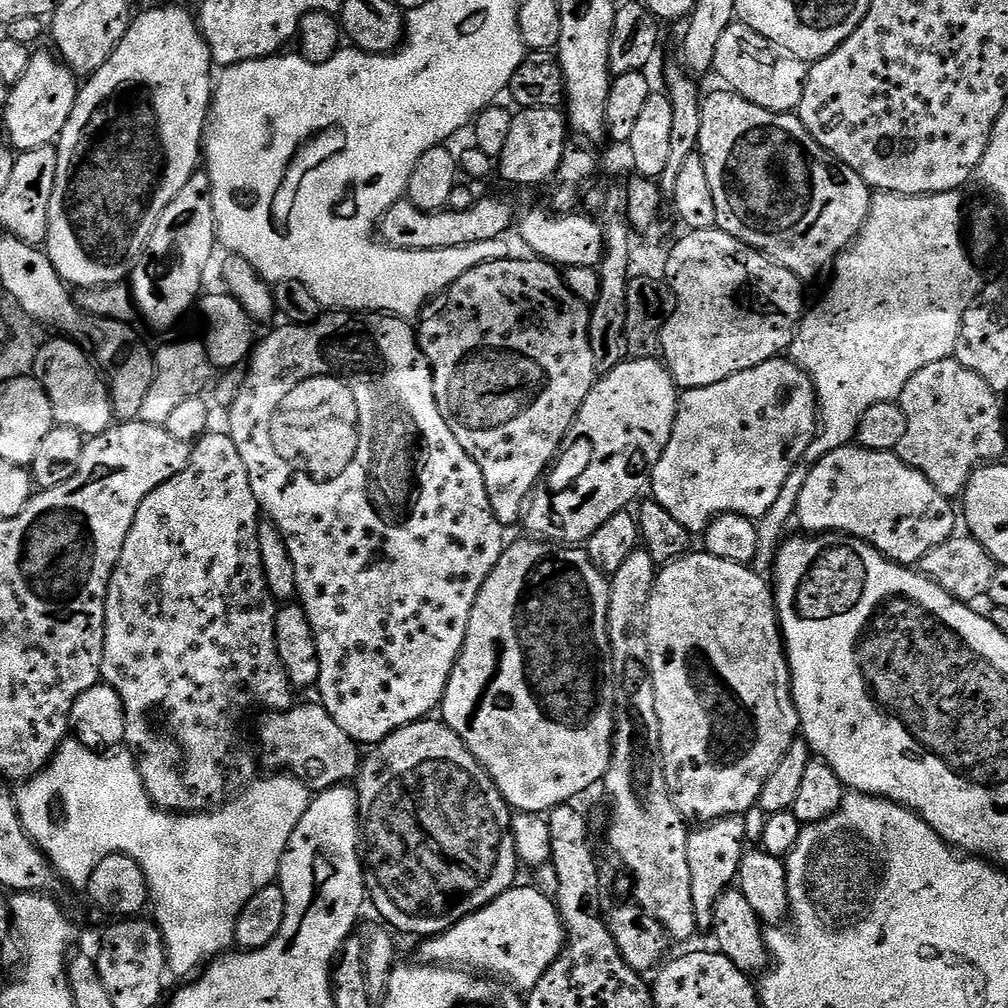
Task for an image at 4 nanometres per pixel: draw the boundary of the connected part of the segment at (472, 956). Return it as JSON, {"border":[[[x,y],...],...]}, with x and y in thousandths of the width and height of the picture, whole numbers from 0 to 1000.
{"border":[[[509,879],[499,885],[490,895],[486,895],[478,903],[458,911],[446,923],[438,925],[435,929],[424,930],[417,940],[416,951],[423,956],[434,958],[459,958],[464,962],[475,962],[488,970],[495,970],[513,982],[526,982],[542,966],[542,962],[552,952],[556,951],[562,936],[560,916],[556,914],[556,904],[552,901],[551,892],[532,881],[516,881]]]}

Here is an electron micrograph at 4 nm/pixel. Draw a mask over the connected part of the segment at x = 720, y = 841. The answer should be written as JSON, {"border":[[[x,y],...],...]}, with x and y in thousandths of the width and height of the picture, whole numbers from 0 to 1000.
{"border":[[[721,810],[707,817],[690,819],[683,826],[681,855],[685,855],[686,886],[691,922],[703,924],[706,919],[706,902],[712,891],[731,876],[734,856],[740,844],[740,815],[737,810]]]}

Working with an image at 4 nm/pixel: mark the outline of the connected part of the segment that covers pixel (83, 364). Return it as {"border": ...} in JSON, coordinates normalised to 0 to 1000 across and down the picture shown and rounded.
{"border":[[[66,335],[45,336],[34,355],[31,372],[40,378],[52,400],[52,415],[56,421],[69,423],[85,435],[99,433],[111,424],[111,396],[88,350],[78,340]]]}

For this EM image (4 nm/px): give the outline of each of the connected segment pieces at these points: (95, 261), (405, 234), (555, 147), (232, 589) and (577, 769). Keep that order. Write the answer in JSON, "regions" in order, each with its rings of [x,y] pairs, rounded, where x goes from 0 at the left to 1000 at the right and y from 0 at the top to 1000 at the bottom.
{"regions":[[[[160,6],[143,10],[140,16],[138,13],[127,25],[127,32],[121,38],[119,45],[111,51],[106,62],[82,80],[81,86],[75,92],[73,109],[62,129],[60,138],[54,144],[58,165],[54,173],[54,192],[50,192],[50,208],[48,209],[46,249],[54,268],[64,282],[75,288],[86,288],[103,286],[107,282],[118,282],[128,277],[130,268],[135,263],[135,257],[143,253],[143,245],[147,242],[149,232],[161,208],[165,208],[165,204],[173,200],[181,185],[188,181],[188,177],[194,172],[199,162],[202,132],[212,94],[212,71],[210,75],[210,70],[212,70],[210,56],[199,38],[195,17],[191,13],[189,16],[183,8]]],[[[484,194],[473,197],[466,208],[449,210],[420,210],[407,201],[404,196],[391,200],[383,212],[379,212],[375,223],[375,234],[380,241],[395,248],[427,248],[428,246],[461,246],[474,240],[486,240],[501,233],[510,222],[508,206],[500,198]]],[[[556,107],[515,108],[508,116],[502,149],[498,149],[494,156],[494,175],[496,171],[504,183],[540,183],[547,180],[555,169],[559,149],[564,139],[563,120]]],[[[207,428],[198,434],[197,437],[190,440],[190,449],[188,450],[188,458],[185,462],[185,466],[181,466],[181,470],[173,470],[173,474],[169,474],[165,478],[161,478],[161,482],[157,482],[157,486],[149,486],[149,490],[145,490],[145,494],[141,498],[141,502],[137,502],[137,510],[133,510],[133,518],[129,522],[129,526],[125,530],[125,542],[121,542],[121,554],[117,554],[117,562],[111,566],[111,572],[107,578],[107,588],[105,589],[105,605],[103,606],[103,648],[101,649],[101,665],[99,670],[102,678],[108,679],[120,690],[121,700],[124,704],[124,730],[122,737],[128,739],[130,749],[135,752],[135,759],[139,761],[139,767],[143,773],[151,797],[156,798],[158,802],[165,806],[174,806],[176,808],[186,808],[188,806],[205,806],[211,802],[217,802],[218,799],[226,797],[232,790],[237,790],[251,774],[255,773],[254,766],[254,746],[255,743],[245,738],[244,735],[238,734],[238,717],[242,714],[242,706],[246,706],[249,702],[262,702],[266,706],[280,706],[291,701],[292,684],[284,665],[280,661],[280,657],[276,653],[276,645],[274,644],[274,605],[275,596],[271,594],[270,589],[265,581],[264,569],[261,565],[260,550],[257,548],[257,522],[260,517],[260,509],[258,500],[252,494],[252,486],[248,478],[248,470],[244,466],[244,458],[240,458],[240,450],[236,450],[236,442],[232,442],[230,434],[221,428]]],[[[523,534],[524,536],[512,536],[501,543],[498,554],[494,558],[494,562],[490,562],[490,565],[486,569],[486,573],[482,573],[482,577],[478,581],[478,585],[474,589],[474,597],[470,597],[470,605],[466,605],[466,621],[462,621],[462,637],[458,641],[458,645],[454,649],[454,653],[450,657],[450,665],[446,669],[446,677],[442,681],[442,688],[438,696],[436,705],[440,706],[438,709],[439,717],[446,720],[446,724],[450,724],[450,728],[454,728],[454,732],[458,732],[458,736],[470,748],[470,752],[476,754],[476,759],[488,769],[488,774],[494,780],[496,791],[499,792],[503,801],[511,804],[513,807],[525,806],[543,808],[548,803],[553,802],[555,798],[563,798],[570,795],[570,790],[578,788],[582,782],[587,782],[598,775],[600,768],[603,767],[603,761],[607,755],[607,730],[611,727],[611,688],[613,680],[611,677],[611,668],[607,665],[607,642],[605,641],[605,633],[603,632],[603,602],[605,601],[605,585],[603,584],[605,575],[600,568],[596,567],[588,556],[583,552],[582,547],[575,542],[564,542],[562,540],[554,540],[545,538],[535,534]]]]}

